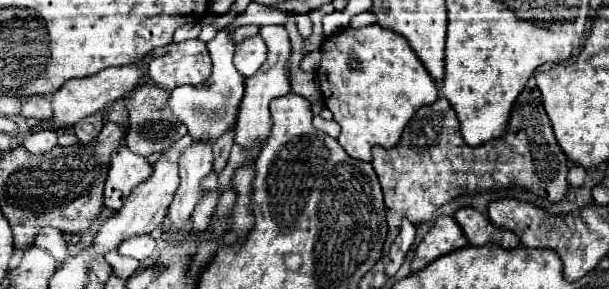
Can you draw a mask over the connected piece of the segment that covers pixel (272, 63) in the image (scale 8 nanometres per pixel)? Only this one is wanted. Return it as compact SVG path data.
M263 26L259 32L269 48L269 56L263 66L255 72L255 76L245 80L245 96L239 108L239 120L235 124L235 142L243 148L251 148L257 140L265 142L271 132L271 116L269 116L269 102L277 96L289 94L289 74L287 74L287 60L291 52L289 36L285 26Z

